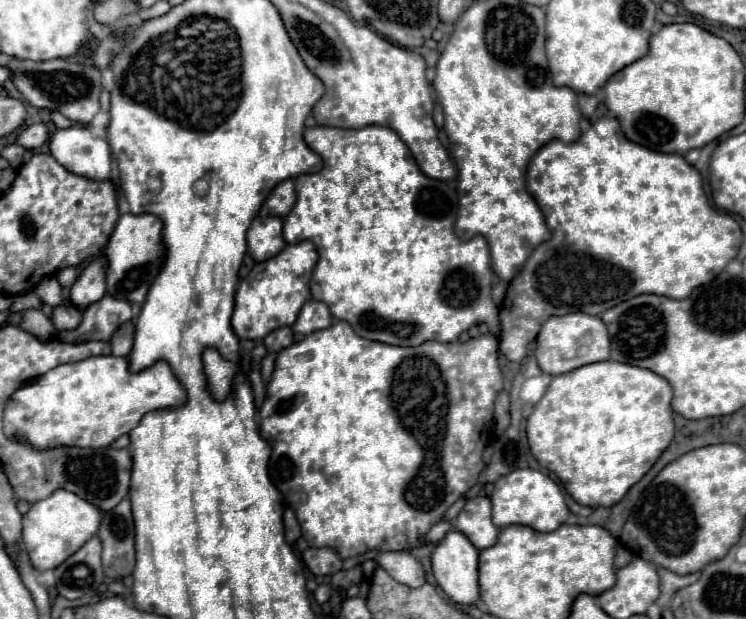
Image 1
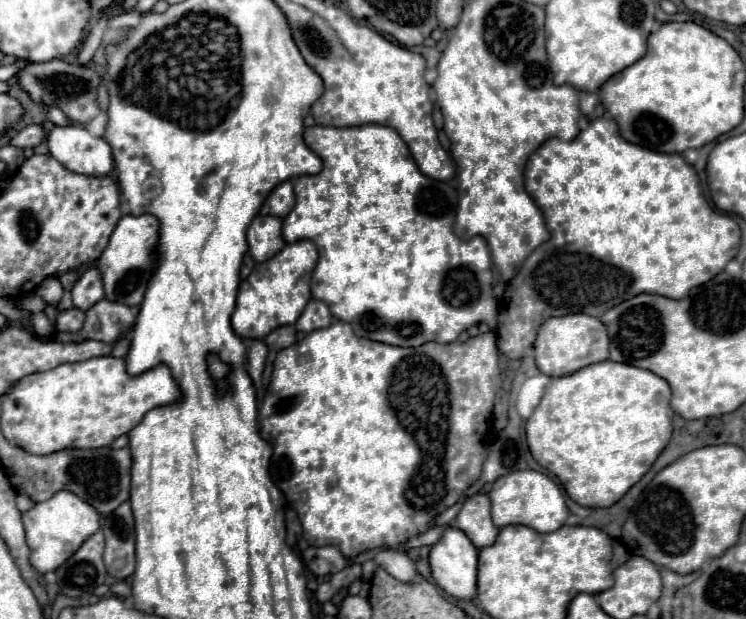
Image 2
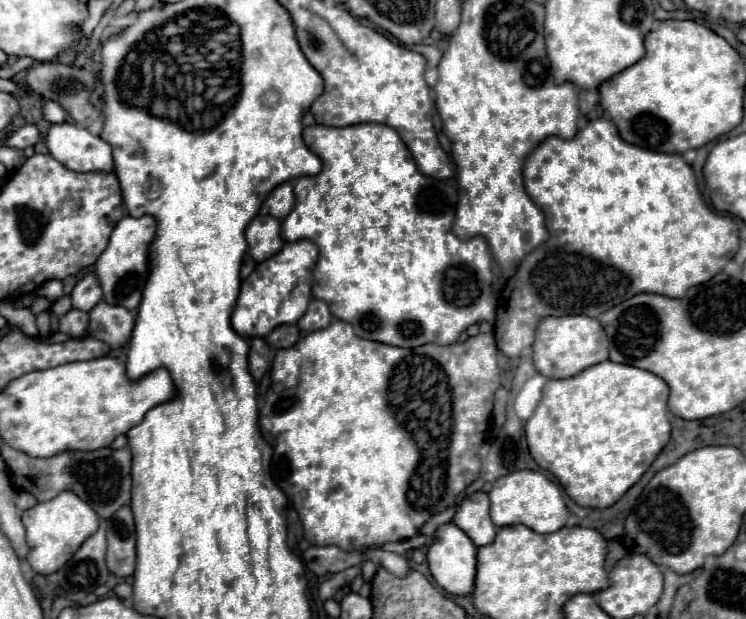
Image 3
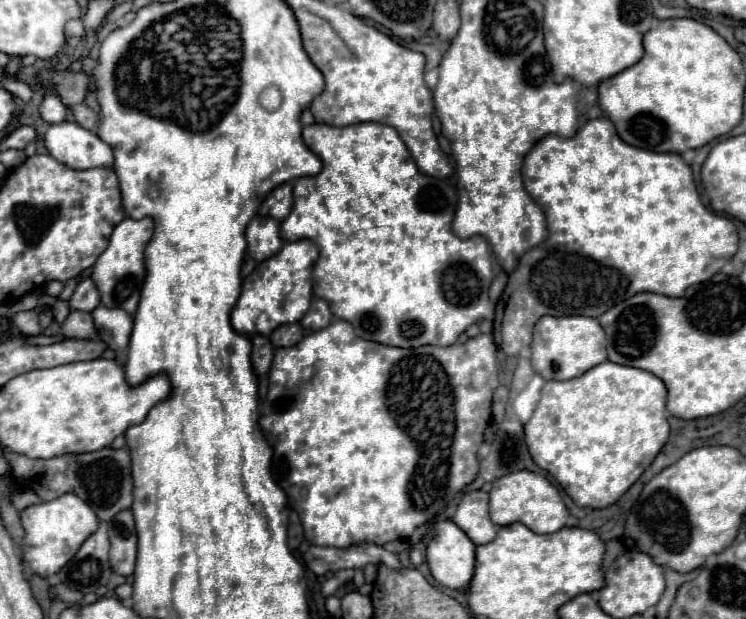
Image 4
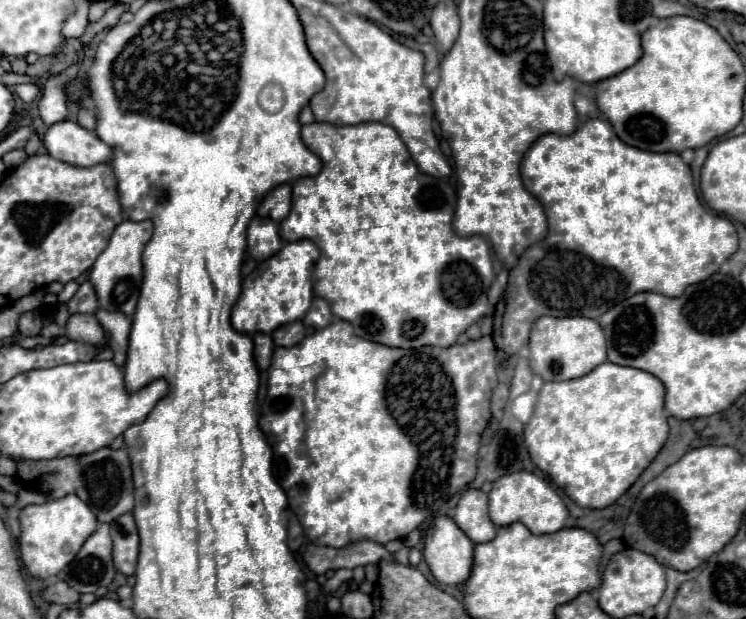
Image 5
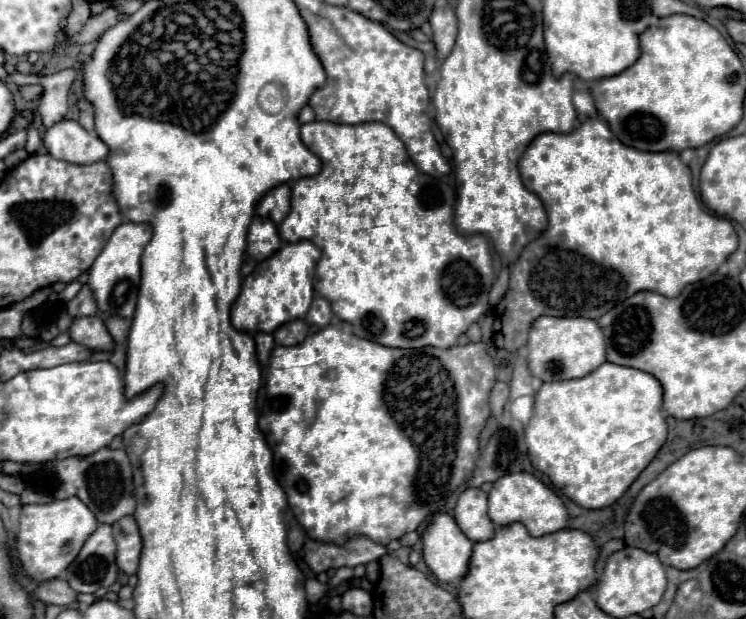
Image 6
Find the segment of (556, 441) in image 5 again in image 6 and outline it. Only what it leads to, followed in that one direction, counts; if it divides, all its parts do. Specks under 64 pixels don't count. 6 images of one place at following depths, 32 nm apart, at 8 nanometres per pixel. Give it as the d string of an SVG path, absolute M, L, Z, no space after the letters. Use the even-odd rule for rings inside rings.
M604 362L584 378L542 384L534 400L534 416L524 432L528 458L538 472L548 476L556 490L582 508L606 508L614 504L666 442L668 428L662 412L662 386L652 374L636 368Z

